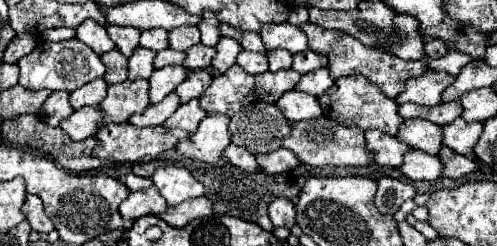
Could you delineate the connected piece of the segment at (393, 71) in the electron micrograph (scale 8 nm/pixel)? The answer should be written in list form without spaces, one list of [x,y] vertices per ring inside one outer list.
[[[305,23],[301,27],[301,31],[309,39],[309,49],[329,57],[329,71],[331,71],[333,79],[341,79],[341,77],[349,77],[349,75],[363,75],[371,83],[379,85],[381,91],[391,99],[395,99],[399,93],[403,93],[403,87],[405,87],[407,79],[413,79],[417,75],[423,75],[425,71],[429,71],[429,65],[425,61],[421,61],[421,59],[419,61],[397,59],[397,57],[389,55],[387,51],[381,51],[379,47],[367,47],[367,45],[359,43],[359,39],[355,39],[355,37],[343,33],[343,31],[319,29],[313,23]]]

